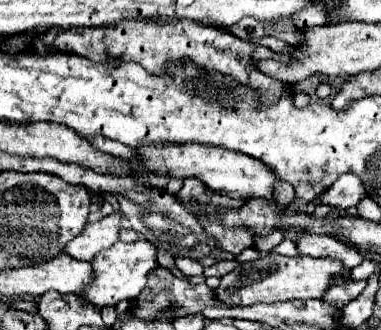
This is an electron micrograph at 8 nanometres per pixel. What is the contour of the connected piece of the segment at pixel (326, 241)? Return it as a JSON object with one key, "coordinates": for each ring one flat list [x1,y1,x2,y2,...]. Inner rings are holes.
{"coordinates":[[299,234,295,240,297,252,301,256,337,256,337,260,345,262,345,266,351,270,363,262,363,256,351,248,347,248,343,242,339,242,333,236,321,236,321,234]]}

